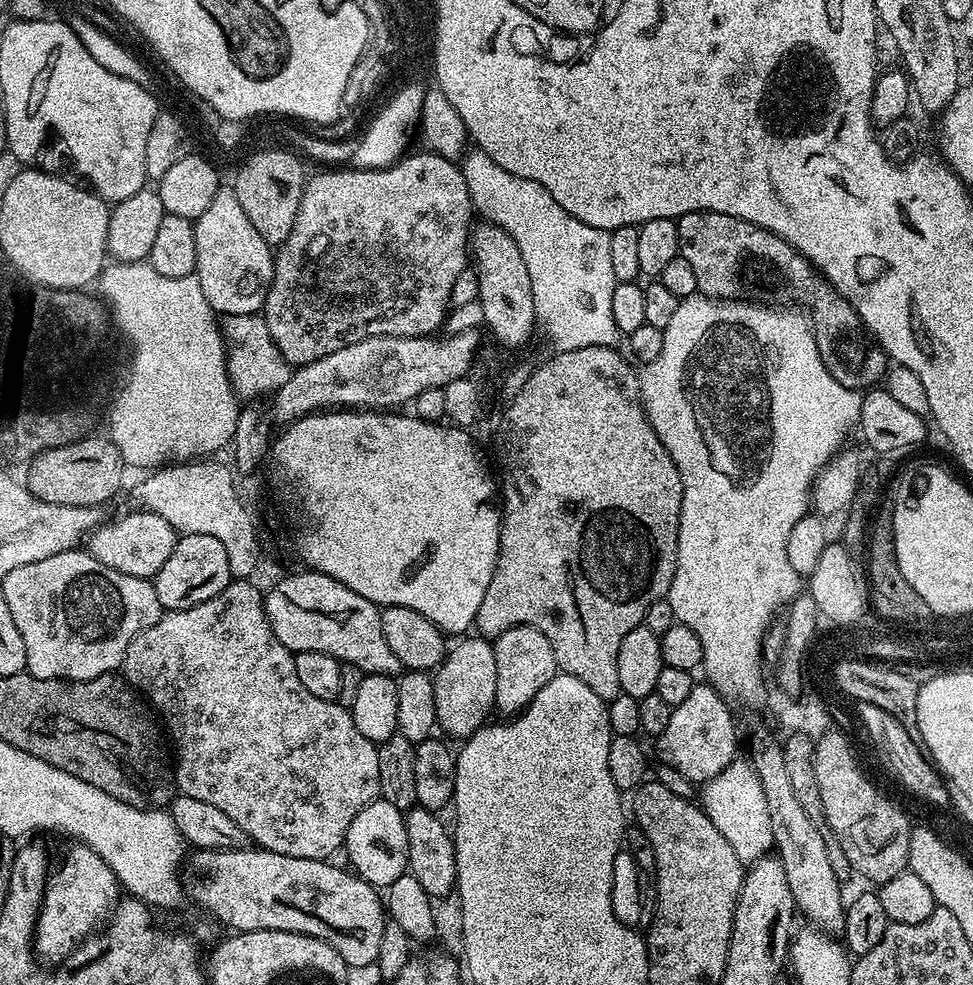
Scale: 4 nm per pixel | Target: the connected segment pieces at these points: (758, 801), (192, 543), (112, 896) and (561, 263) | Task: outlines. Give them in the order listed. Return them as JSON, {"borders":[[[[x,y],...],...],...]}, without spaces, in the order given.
{"borders":[[[[747,759],[733,760],[730,766],[726,766],[726,770],[722,770],[722,774],[703,785],[702,796],[703,792],[702,807],[705,814],[710,822],[714,822],[714,826],[718,826],[722,838],[734,846],[734,854],[738,854],[741,864],[751,866],[773,851],[770,806],[766,806],[762,782]]],[[[192,534],[177,539],[173,553],[154,577],[153,584],[161,609],[180,611],[218,595],[231,580],[224,544],[208,534]]],[[[79,842],[72,846],[64,861],[51,869],[44,886],[44,899],[40,901],[40,913],[36,915],[34,952],[48,966],[67,957],[77,945],[93,935],[109,919],[122,892],[110,866],[106,866],[98,853]]],[[[472,150],[463,157],[462,171],[466,178],[468,193],[472,199],[472,207],[480,212],[485,221],[496,224],[506,230],[514,238],[518,250],[522,254],[522,262],[526,262],[526,270],[530,270],[530,282],[534,290],[534,310],[539,331],[553,344],[556,352],[578,350],[582,346],[609,346],[616,332],[612,317],[614,290],[618,283],[614,274],[614,265],[610,262],[610,238],[612,233],[598,226],[586,226],[578,218],[574,218],[552,195],[538,182],[530,178],[518,178],[518,174],[510,174],[510,170],[502,170],[498,162],[488,157],[488,153]]]]}

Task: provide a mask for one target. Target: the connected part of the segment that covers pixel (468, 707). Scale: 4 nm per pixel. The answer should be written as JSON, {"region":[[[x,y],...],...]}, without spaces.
{"region":[[[468,634],[457,640],[460,641],[453,648],[451,645],[445,651],[444,660],[432,676],[434,710],[439,731],[444,731],[445,737],[467,738],[489,723],[491,716],[488,715],[491,712],[493,714],[496,708],[495,683],[498,681],[498,675],[491,639],[479,634]]]}

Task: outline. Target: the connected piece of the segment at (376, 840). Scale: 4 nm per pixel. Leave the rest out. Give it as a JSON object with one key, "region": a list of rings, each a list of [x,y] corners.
{"region":[[[381,798],[373,800],[362,809],[358,818],[354,818],[354,822],[350,822],[350,830],[346,830],[343,851],[348,852],[348,860],[352,863],[350,868],[355,875],[377,890],[388,889],[396,879],[408,872],[408,835],[404,825],[404,812]]]}

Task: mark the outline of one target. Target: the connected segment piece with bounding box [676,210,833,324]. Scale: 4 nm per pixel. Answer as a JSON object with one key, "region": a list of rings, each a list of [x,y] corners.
{"region":[[[693,210],[690,214],[679,217],[676,220],[676,229],[680,256],[690,262],[694,278],[698,278],[698,289],[703,295],[711,296],[714,300],[727,300],[732,297],[760,298],[765,292],[769,296],[767,299],[772,302],[801,300],[805,304],[803,307],[810,313],[810,324],[820,324],[820,292],[828,296],[828,291],[833,287],[802,253],[797,252],[796,248],[790,246],[790,242],[786,242],[781,236],[775,236],[773,232],[767,232],[765,228],[742,218],[710,211]]]}

